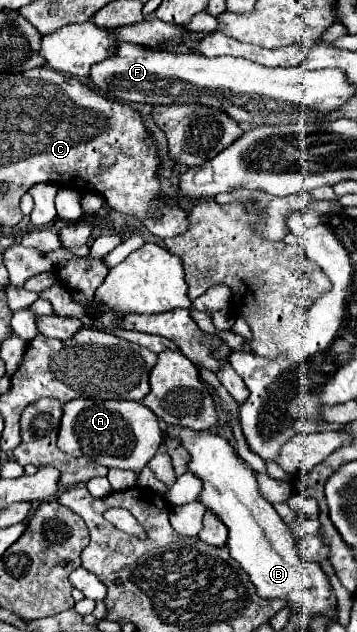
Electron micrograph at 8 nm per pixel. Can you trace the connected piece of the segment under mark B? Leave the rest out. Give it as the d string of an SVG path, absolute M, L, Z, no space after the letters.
M169 428L169 434L173 438L179 438L181 444L191 454L189 470L197 474L203 480L203 492L197 498L207 510L215 512L223 524L229 528L229 540L227 546L231 550L231 556L241 564L241 568L249 574L251 582L257 588L257 594L261 598L281 598L287 604L293 606L291 612L309 612L313 616L335 616L337 612L337 598L333 594L333 588L329 584L327 574L319 568L319 564L307 564L299 556L297 540L293 538L291 530L285 526L285 522L279 518L275 508L257 492L257 480L253 470L237 456L237 452L229 446L229 442L217 434L211 432L193 432L189 428Z

